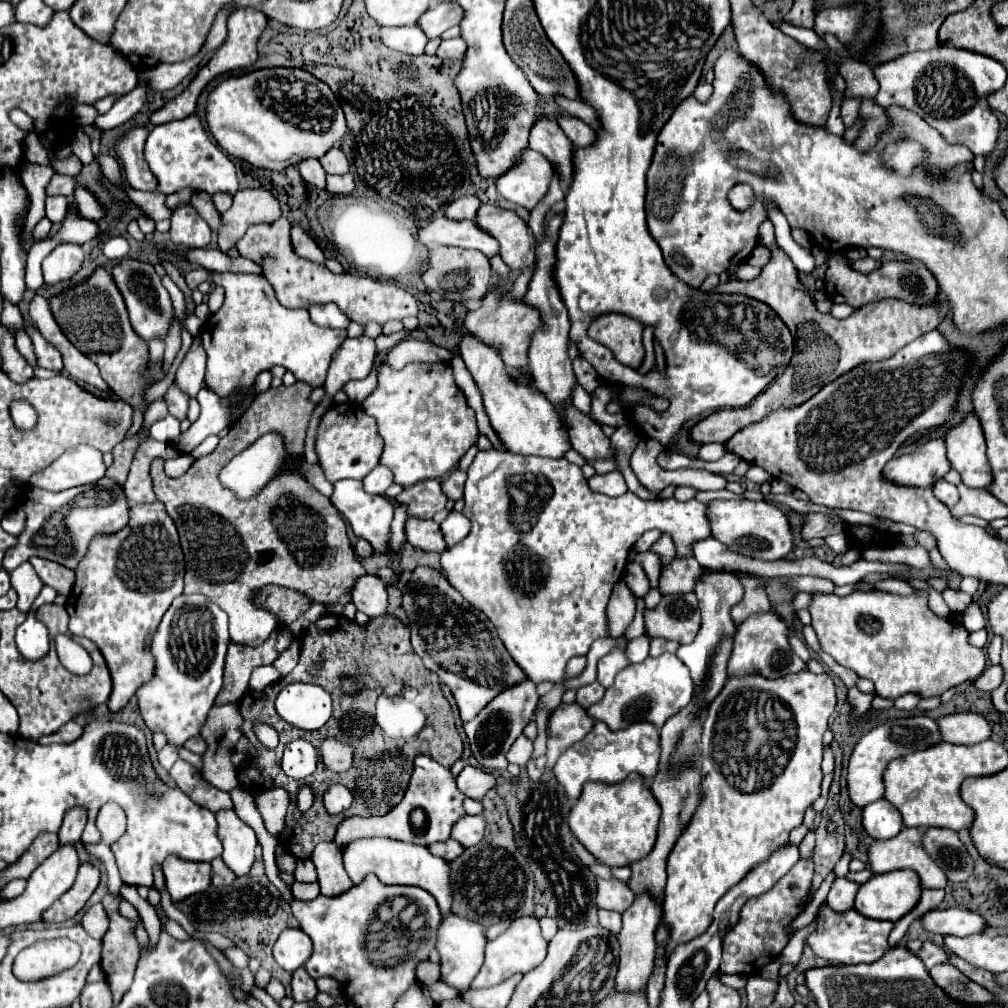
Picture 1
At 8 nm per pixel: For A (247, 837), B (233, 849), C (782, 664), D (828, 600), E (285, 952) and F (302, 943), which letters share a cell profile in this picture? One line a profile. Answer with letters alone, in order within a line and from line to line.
A B
C
D
E F

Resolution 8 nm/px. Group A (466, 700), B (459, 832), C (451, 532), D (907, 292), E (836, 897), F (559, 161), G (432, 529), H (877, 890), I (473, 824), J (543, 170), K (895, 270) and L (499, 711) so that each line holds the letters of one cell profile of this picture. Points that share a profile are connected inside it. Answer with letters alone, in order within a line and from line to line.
A
B I
C
D K
E
F
G
H
J
L

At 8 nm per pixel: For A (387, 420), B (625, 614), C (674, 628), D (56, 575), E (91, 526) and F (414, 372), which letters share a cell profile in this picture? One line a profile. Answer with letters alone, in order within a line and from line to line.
A F
B
C
D
E

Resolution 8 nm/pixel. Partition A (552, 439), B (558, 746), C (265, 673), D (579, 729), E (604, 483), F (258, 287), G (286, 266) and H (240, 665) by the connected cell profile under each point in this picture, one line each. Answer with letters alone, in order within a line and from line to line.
A
B D
C
E
F
G
H

